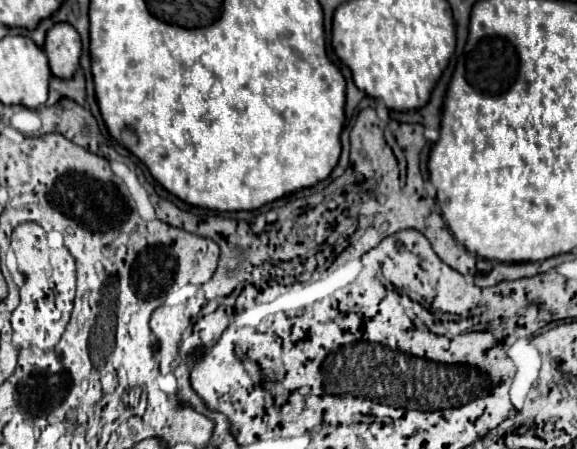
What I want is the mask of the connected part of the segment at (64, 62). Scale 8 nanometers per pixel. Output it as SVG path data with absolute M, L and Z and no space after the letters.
M60 22L54 24L46 34L44 52L50 62L50 70L58 78L72 78L80 66L82 40L74 26Z

